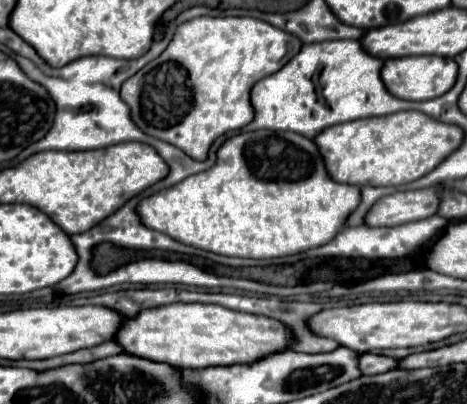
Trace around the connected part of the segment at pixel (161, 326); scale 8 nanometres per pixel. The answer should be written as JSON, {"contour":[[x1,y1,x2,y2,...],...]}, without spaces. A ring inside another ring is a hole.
{"contour":[[174,302,140,310,134,318,128,318,128,324,120,328,120,336,116,336,114,342,130,356,164,362,176,368,206,368,256,362,260,356,286,348,292,342,292,336,284,324,266,316,234,312,218,304]]}

